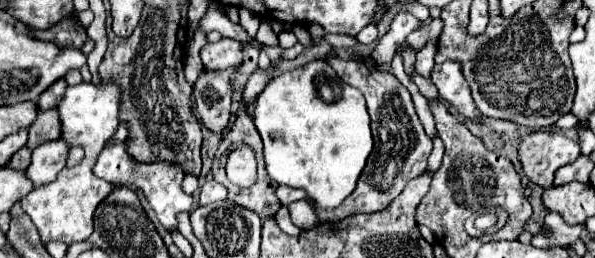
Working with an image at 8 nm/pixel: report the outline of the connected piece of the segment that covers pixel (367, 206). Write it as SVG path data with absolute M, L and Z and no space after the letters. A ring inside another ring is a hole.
M329 56L329 64L337 72L337 76L363 92L371 116L375 146L353 194L333 210L317 210L321 222L337 222L359 212L377 212L381 208L387 208L409 180L425 172L427 158L431 154L431 138L425 134L415 114L411 94L393 74L385 70L379 72L375 68L369 68L367 64L359 64L357 60L343 60L339 56Z

